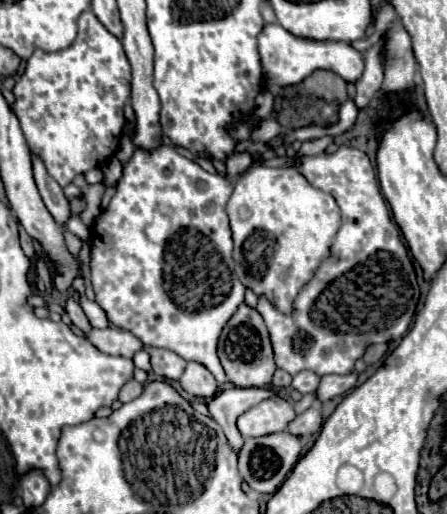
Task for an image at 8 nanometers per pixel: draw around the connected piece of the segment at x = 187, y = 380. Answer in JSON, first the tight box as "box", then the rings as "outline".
{"box":[179,363,217,399],"outline":[[[187,363],[187,369],[183,373],[183,377],[179,379],[179,385],[189,393],[189,395],[195,395],[195,397],[203,397],[203,399],[209,399],[217,393],[217,381],[213,377],[213,373],[201,365],[201,363]]]}

